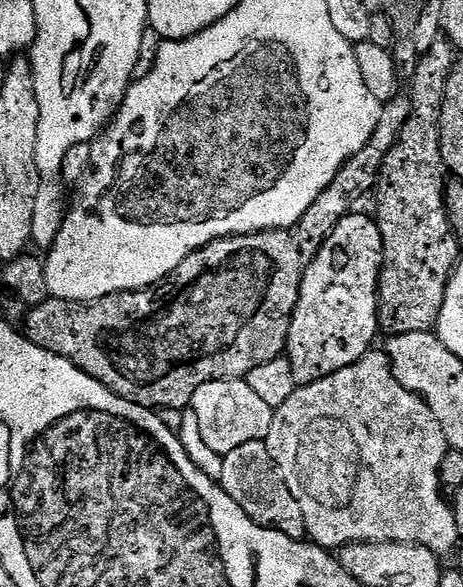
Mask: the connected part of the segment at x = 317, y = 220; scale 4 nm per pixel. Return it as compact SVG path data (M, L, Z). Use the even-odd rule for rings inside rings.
M400 91L392 96L380 108L377 127L369 143L365 143L359 153L354 153L343 164L343 170L335 176L335 182L323 192L317 203L313 203L313 207L309 207L309 211L305 211L296 225L210 241L202 249L190 253L158 285L145 289L126 289L124 293L114 293L96 301L62 301L51 297L28 312L25 326L27 340L58 357L69 359L78 369L100 381L121 399L156 411L186 410L201 383L246 379L253 367L261 367L261 363L269 363L269 359L286 354L291 316L295 314L305 271L337 223L352 212L347 185L364 185L371 190L376 188L379 168L383 166L385 155L389 155L410 114L410 94Z

